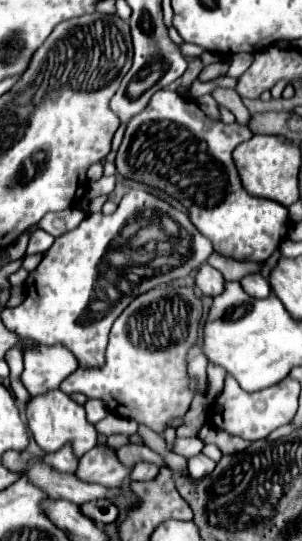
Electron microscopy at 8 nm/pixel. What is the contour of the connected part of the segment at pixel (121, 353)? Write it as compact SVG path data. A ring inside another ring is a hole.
M156 287L136 297L114 321L106 349L106 365L102 369L76 369L62 381L60 389L68 395L78 391L88 399L100 399L108 413L132 419L160 435L172 419L182 417L188 411L194 397L186 371L186 353L198 339L200 319L202 301L190 287ZM154 329L172 329L172 341L170 337L168 341L164 341L164 337L158 339L158 331ZM166 345L172 345L172 373L168 367L170 349L166 349Z

